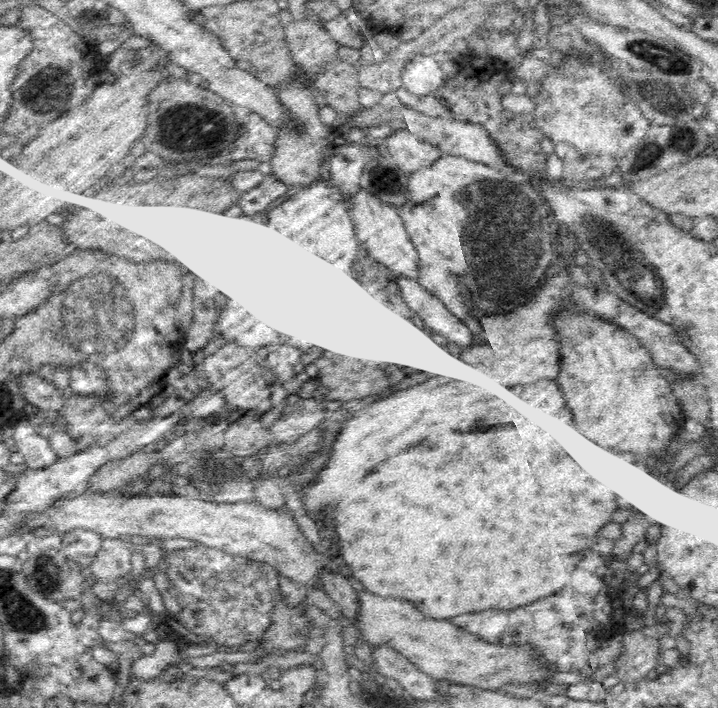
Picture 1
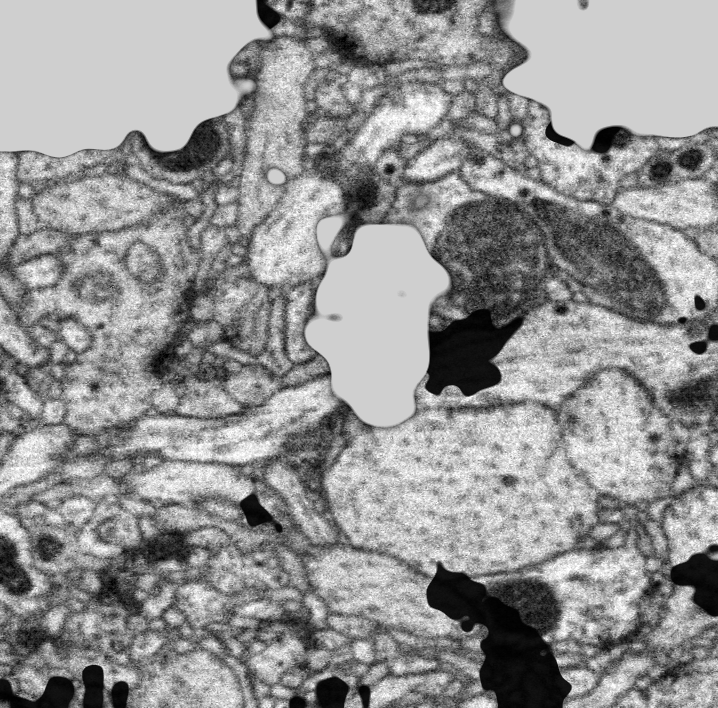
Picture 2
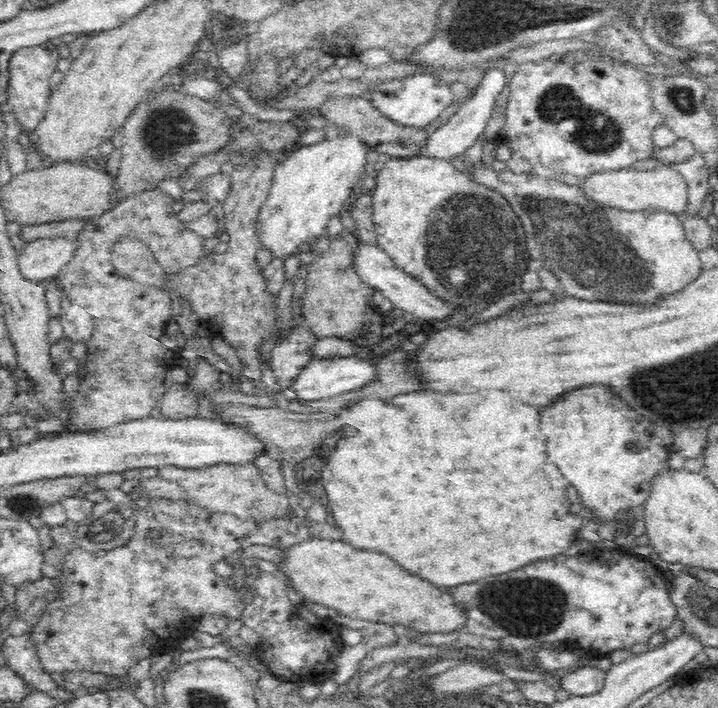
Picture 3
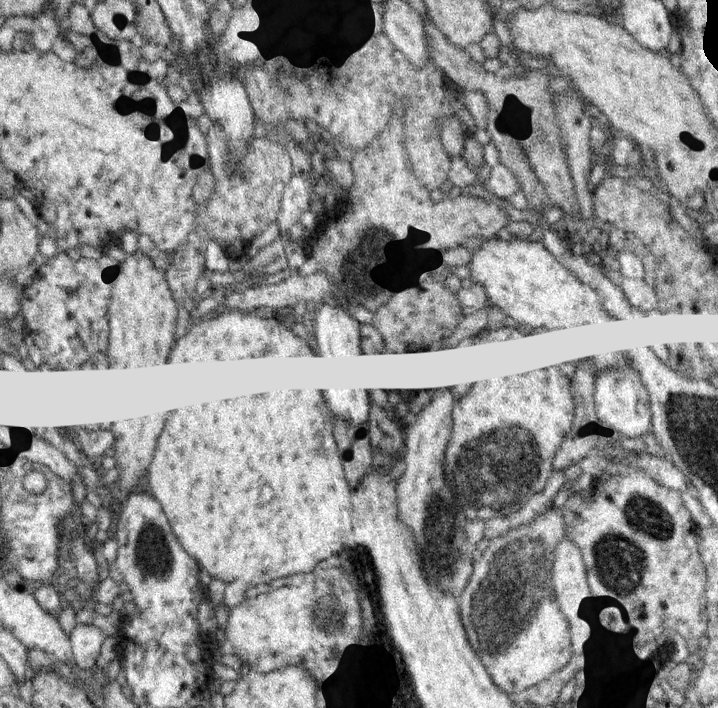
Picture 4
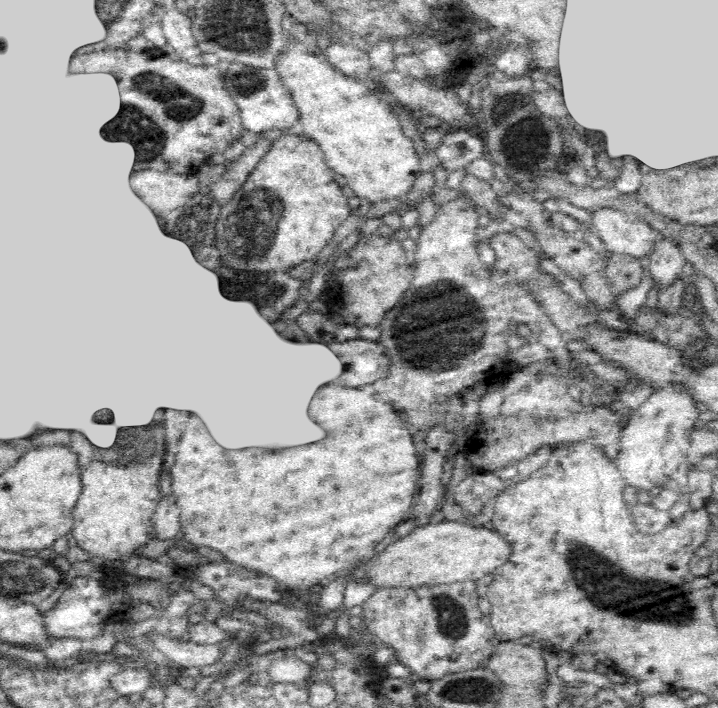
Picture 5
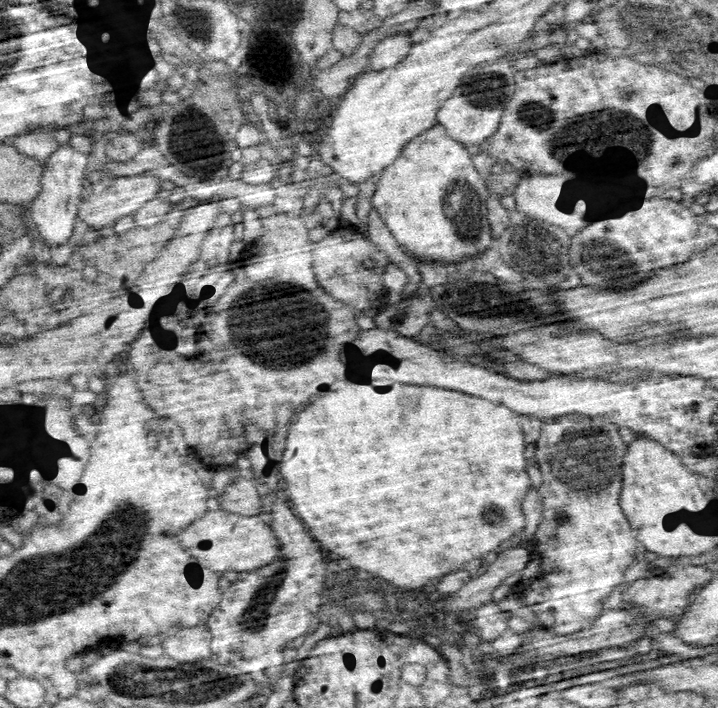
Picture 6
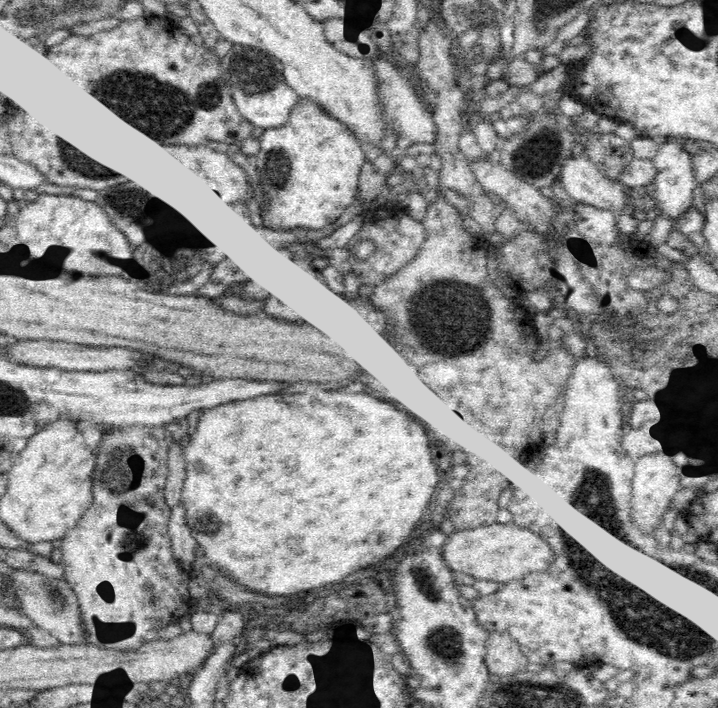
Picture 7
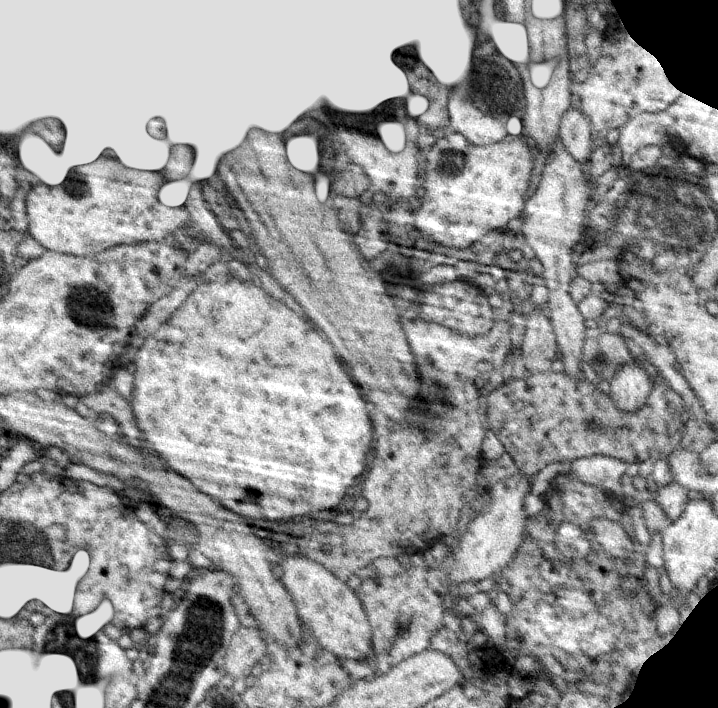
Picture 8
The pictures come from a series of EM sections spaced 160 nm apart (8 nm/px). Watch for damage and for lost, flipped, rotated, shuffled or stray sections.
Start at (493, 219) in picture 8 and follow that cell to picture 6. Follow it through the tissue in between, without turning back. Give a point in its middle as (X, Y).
(433, 200)

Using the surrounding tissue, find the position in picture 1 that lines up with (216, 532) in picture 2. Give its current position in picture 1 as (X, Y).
(211, 565)

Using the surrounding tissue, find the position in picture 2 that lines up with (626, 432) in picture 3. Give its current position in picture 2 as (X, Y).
(637, 436)

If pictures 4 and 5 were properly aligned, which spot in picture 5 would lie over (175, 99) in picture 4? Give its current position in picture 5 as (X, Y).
(626, 486)

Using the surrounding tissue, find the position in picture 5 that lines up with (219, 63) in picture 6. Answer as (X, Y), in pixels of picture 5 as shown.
(513, 71)

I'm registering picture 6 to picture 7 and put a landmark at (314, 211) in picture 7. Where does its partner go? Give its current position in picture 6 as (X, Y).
(419, 226)

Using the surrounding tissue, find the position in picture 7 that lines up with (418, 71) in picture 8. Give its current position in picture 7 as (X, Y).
(194, 110)

